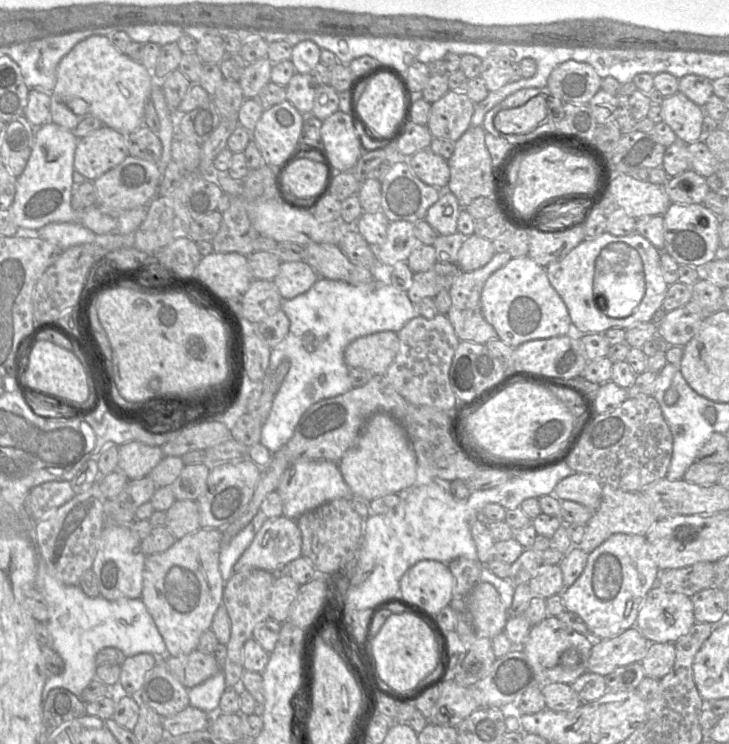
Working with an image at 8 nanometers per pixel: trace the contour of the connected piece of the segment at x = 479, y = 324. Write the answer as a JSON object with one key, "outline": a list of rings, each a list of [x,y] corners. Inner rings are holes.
{"outline":[[[508,252],[496,253],[484,267],[471,272],[461,272],[449,288],[451,306],[446,316],[460,341],[486,344],[491,339],[498,339],[497,332],[482,315],[481,293],[487,279],[494,272],[504,267],[511,258]]]}

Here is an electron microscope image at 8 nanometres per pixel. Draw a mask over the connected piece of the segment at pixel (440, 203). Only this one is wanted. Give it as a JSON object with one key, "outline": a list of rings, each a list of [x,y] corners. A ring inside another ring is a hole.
{"outline":[[[448,188],[439,190],[441,197],[428,209],[424,220],[439,235],[452,235],[457,232],[457,220],[461,207]]]}

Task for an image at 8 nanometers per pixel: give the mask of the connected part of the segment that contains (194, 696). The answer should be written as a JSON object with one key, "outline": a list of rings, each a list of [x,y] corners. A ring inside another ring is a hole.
{"outline":[[[222,670],[193,688],[188,689],[190,706],[210,715],[218,713],[219,703],[226,690],[225,676]]]}

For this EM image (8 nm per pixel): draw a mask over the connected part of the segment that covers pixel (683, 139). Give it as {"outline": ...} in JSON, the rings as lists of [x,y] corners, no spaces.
{"outline":[[[682,93],[664,98],[663,121],[670,126],[678,142],[686,145],[702,139],[702,124],[705,118],[703,107],[699,107]]]}

